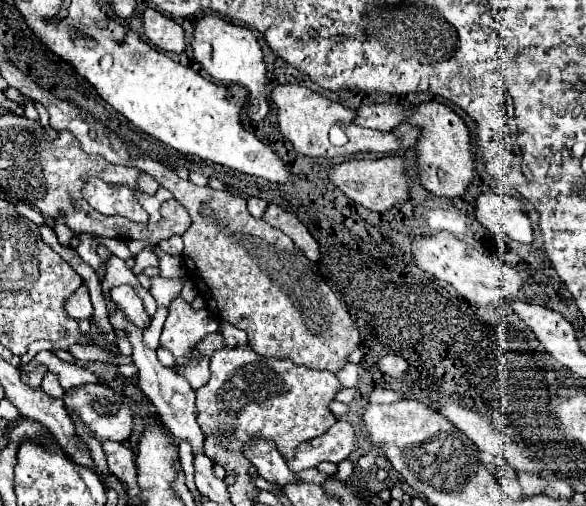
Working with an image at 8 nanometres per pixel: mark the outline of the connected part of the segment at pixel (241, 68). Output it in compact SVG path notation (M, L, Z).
M204 17L194 27L192 49L196 61L206 69L206 73L214 79L224 83L238 83L248 89L248 117L252 121L260 121L268 115L270 103L266 99L266 83L268 83L268 69L264 63L264 53L258 45L256 35L242 25L228 23L220 17Z

